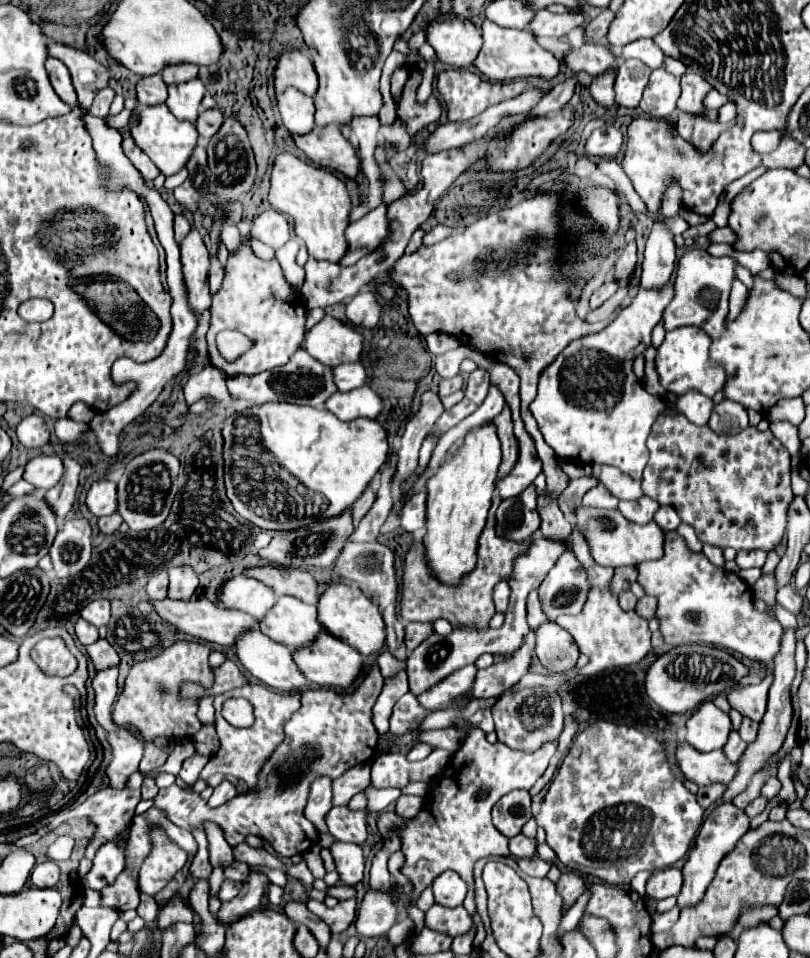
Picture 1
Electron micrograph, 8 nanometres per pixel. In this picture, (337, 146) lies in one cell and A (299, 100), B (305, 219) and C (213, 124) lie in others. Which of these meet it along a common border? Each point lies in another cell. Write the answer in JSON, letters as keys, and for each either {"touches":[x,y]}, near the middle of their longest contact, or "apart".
{"A":{"touches":[304,133]},"B":{"touches":[324,167]},"C":"apart"}

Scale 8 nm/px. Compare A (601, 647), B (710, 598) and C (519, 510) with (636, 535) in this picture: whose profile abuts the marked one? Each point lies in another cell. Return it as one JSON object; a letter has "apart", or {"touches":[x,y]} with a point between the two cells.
{"A":{"touches":[586,542]},"B":{"touches":[660,557]},"C":"apart"}

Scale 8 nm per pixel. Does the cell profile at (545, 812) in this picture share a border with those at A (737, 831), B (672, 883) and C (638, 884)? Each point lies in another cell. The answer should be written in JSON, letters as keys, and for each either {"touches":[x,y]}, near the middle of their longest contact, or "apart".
{"A":{"touches":[697,834]},"B":{"touches":[663,869]},"C":{"touches":[637,873]}}

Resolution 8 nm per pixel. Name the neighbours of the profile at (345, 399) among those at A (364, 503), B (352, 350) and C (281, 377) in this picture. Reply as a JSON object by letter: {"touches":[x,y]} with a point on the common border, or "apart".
{"A":"apart","B":"apart","C":{"touches":[329,398]}}

